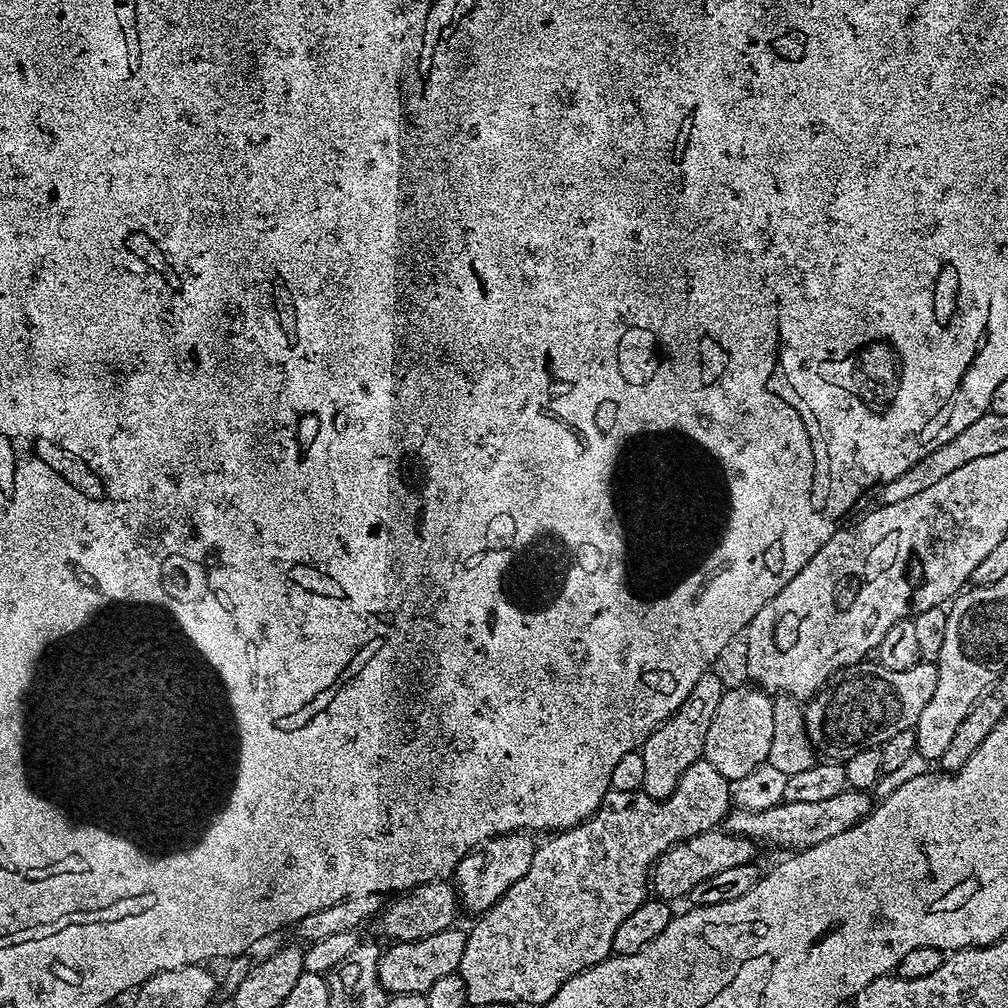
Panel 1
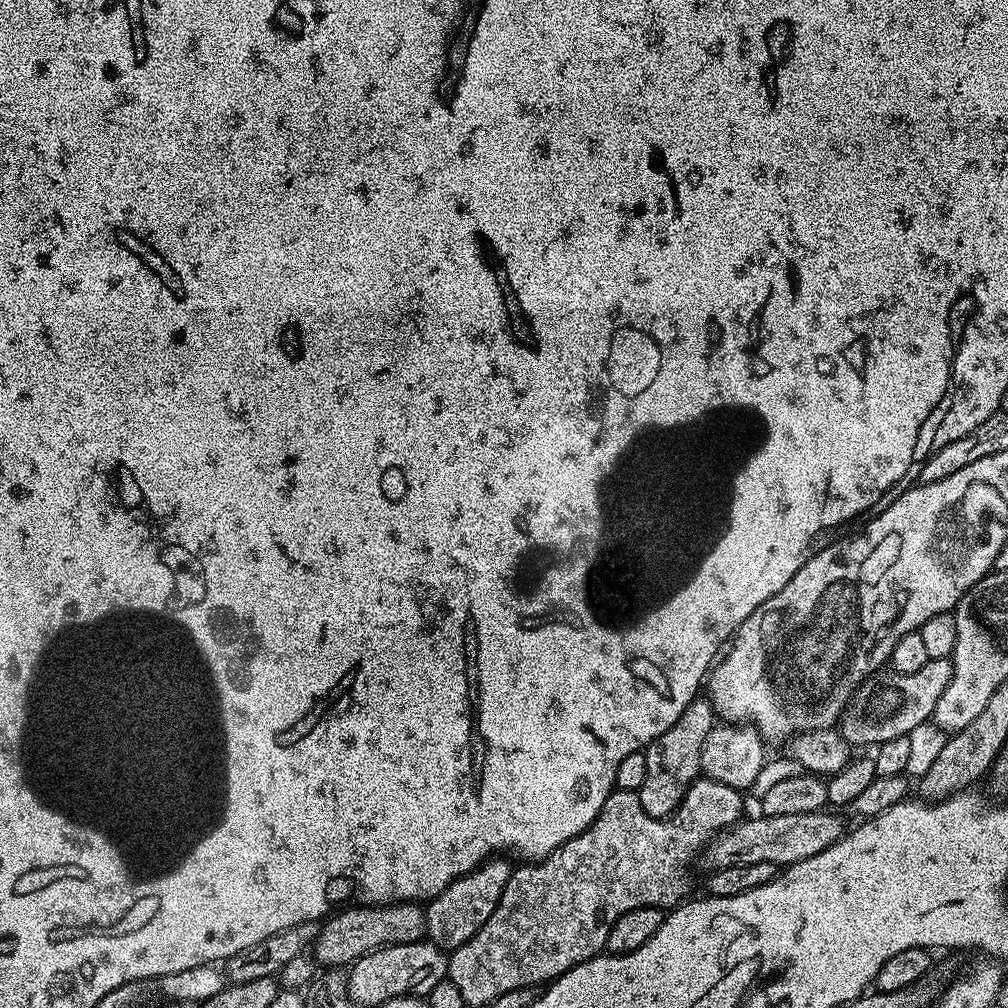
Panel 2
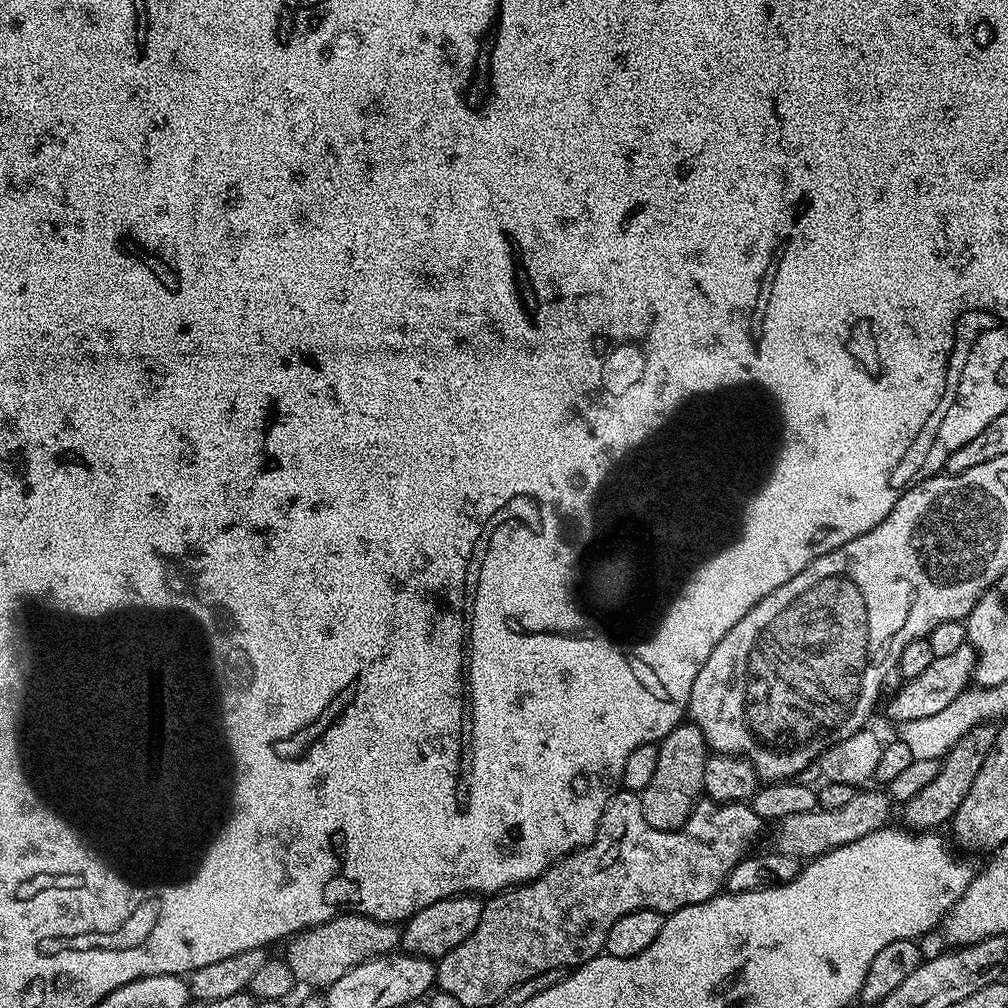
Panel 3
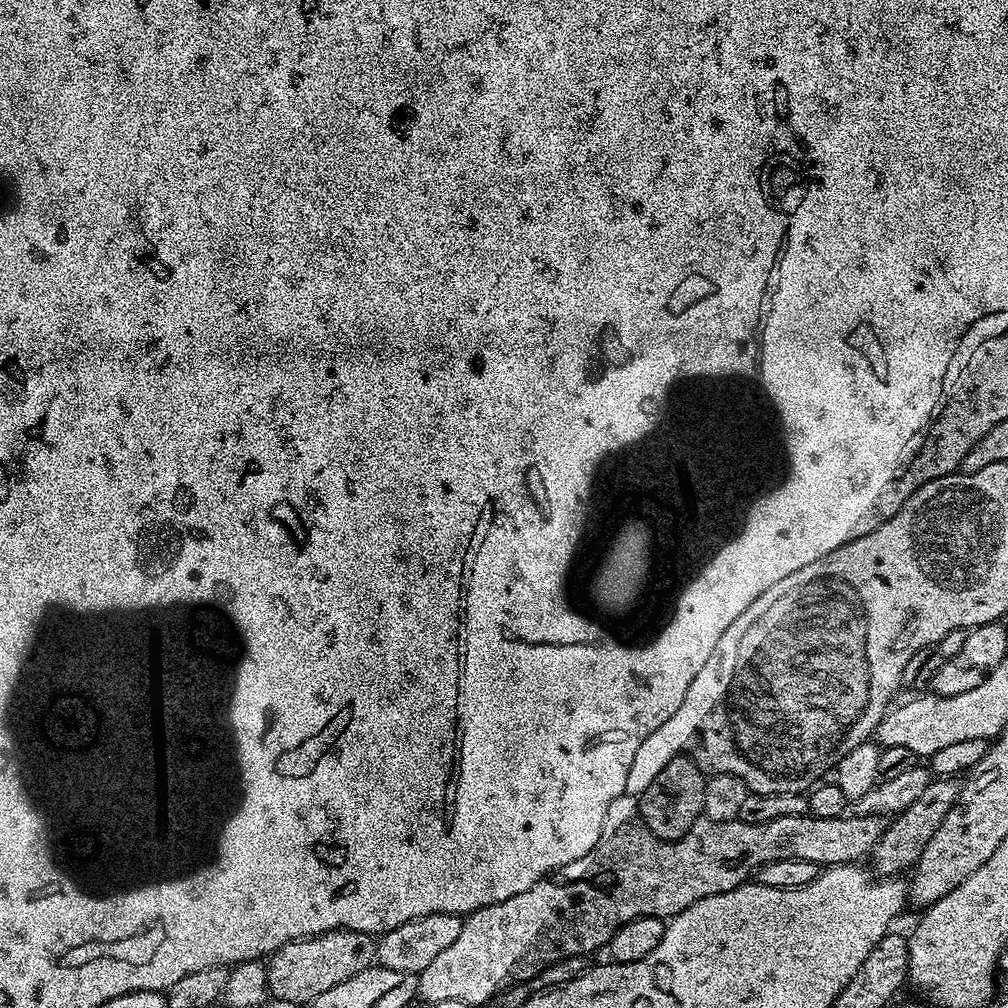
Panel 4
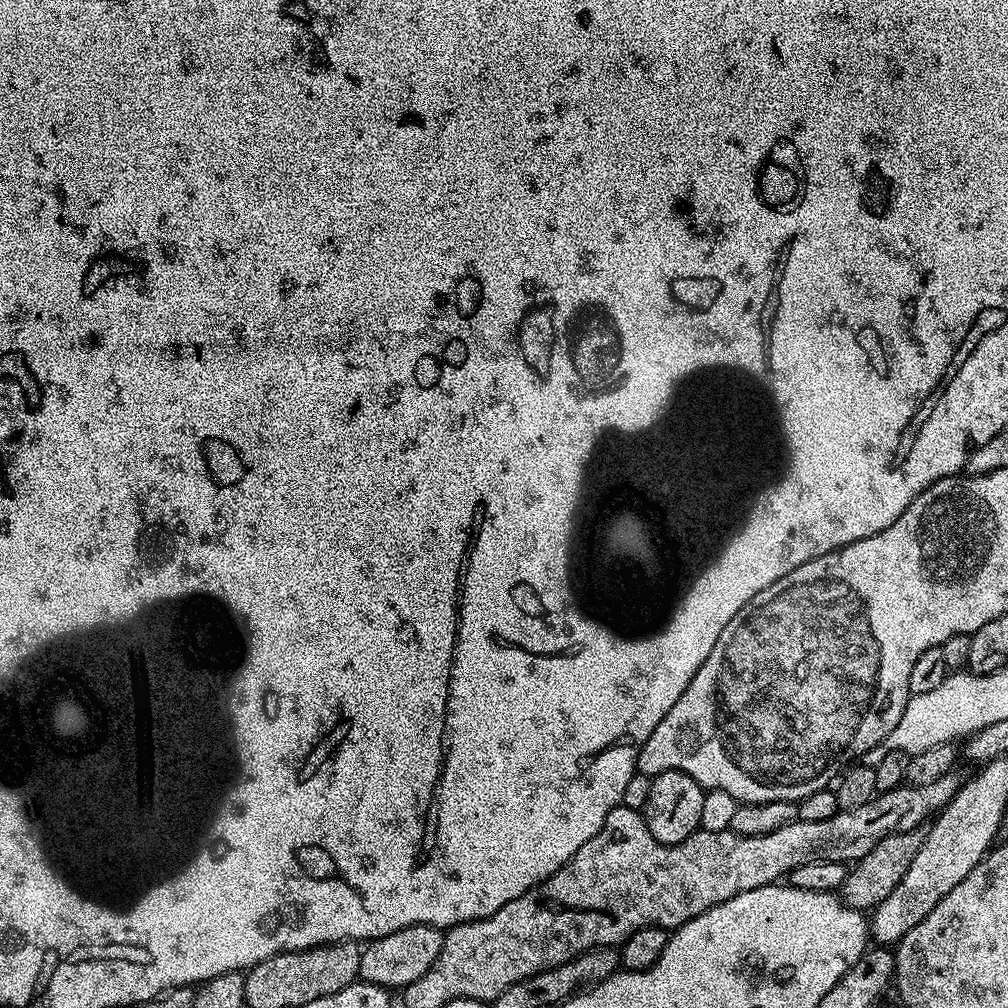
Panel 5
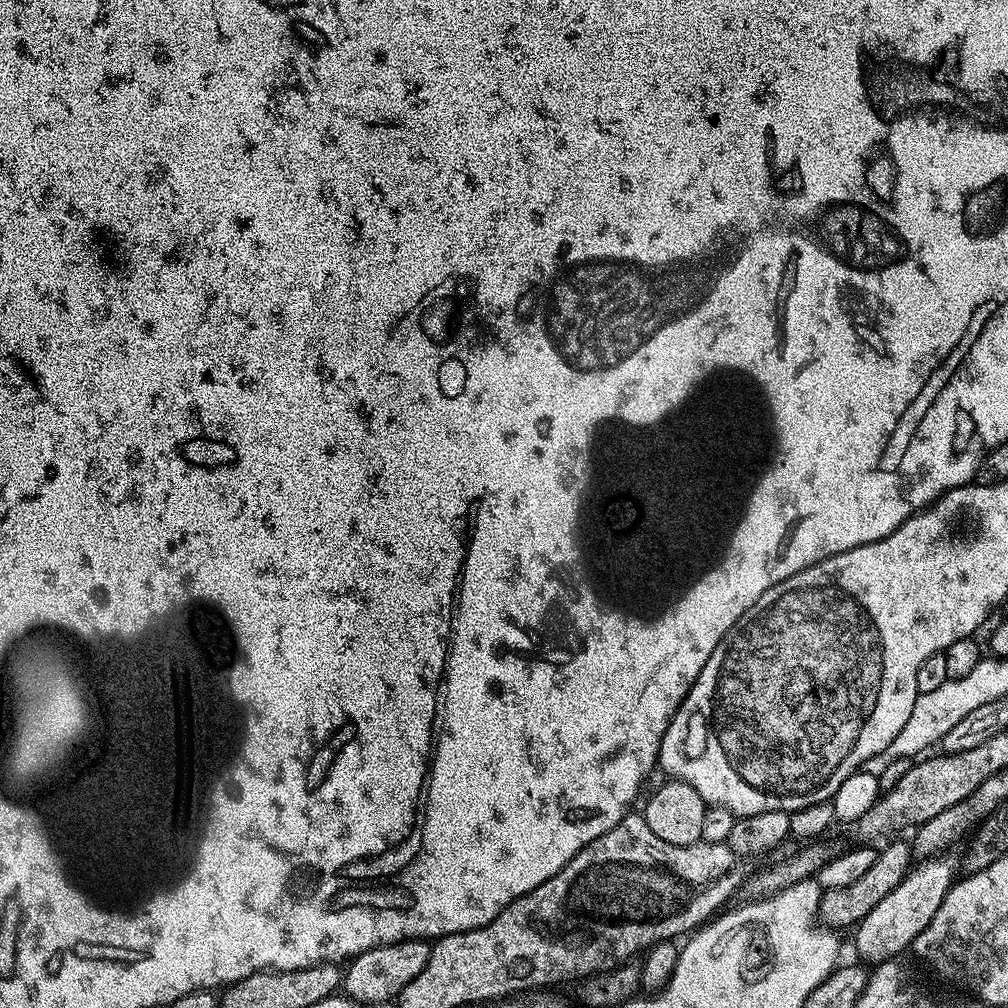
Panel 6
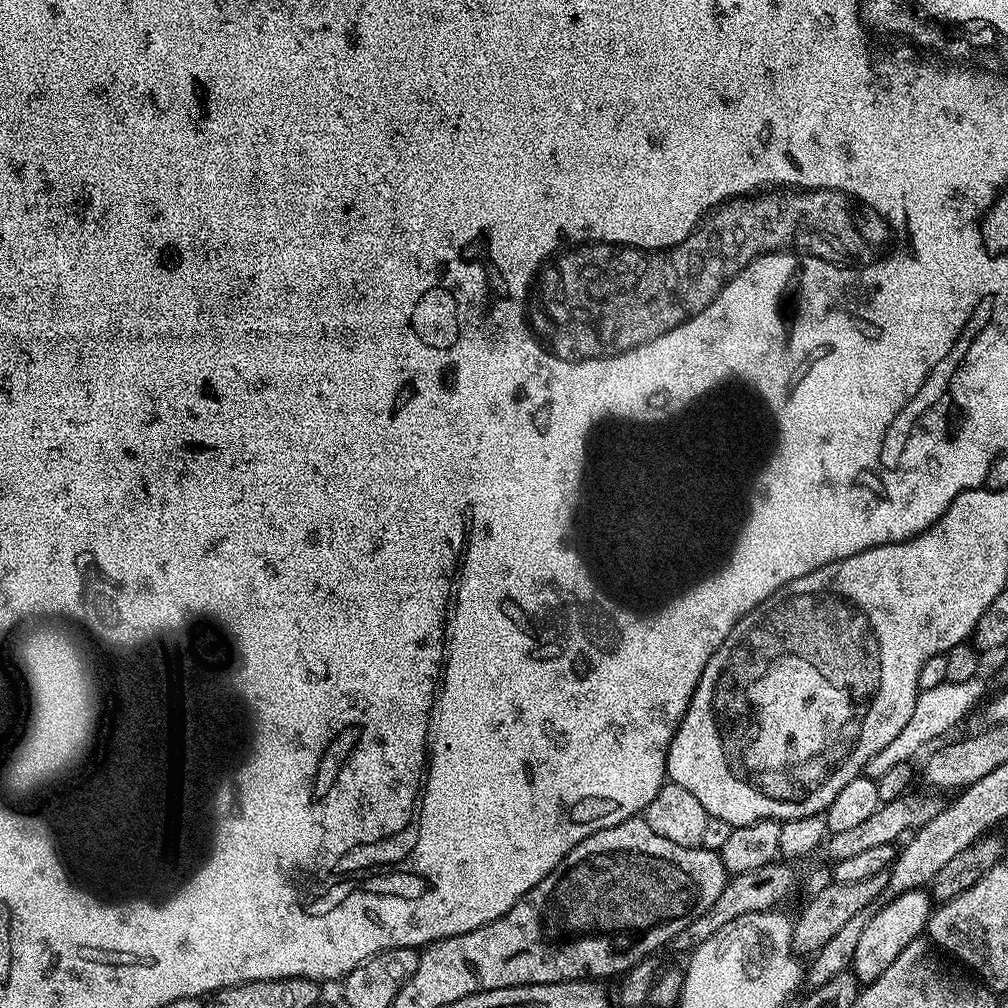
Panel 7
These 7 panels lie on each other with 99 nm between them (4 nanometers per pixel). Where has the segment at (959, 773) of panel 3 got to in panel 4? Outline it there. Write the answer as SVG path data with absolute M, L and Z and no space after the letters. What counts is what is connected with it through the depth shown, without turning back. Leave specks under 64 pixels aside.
M936 778L922 790L922 795L914 798L906 810L902 810L887 821L884 833L878 838L870 853L871 867L880 878L896 878L916 867L922 850L926 850L926 842L934 838L934 830L942 826L942 818L950 814L956 804L961 785L952 778Z

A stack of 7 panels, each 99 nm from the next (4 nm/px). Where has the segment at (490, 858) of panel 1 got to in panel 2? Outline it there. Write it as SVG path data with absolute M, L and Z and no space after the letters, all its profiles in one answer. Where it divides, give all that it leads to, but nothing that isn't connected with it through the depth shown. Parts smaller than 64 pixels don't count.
M493 858L484 861L473 872L459 876L442 894L438 894L433 900L427 901L424 913L424 931L427 939L433 944L445 950L461 948L494 914L498 902L502 898L502 890L506 890L506 882L512 877L513 861L508 858Z

